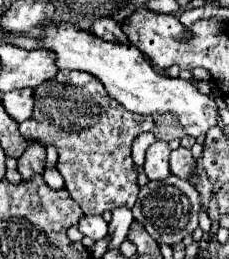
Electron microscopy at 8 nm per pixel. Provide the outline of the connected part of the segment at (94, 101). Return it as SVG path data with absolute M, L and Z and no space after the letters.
M59 71L55 79L35 89L33 117L23 121L19 131L29 141L57 149L57 171L65 177L65 189L81 205L85 215L101 215L107 209L135 205L139 173L131 157L131 145L139 133L151 131L153 127L151 117L135 117L123 111L123 105L107 97L103 83L89 73Z

